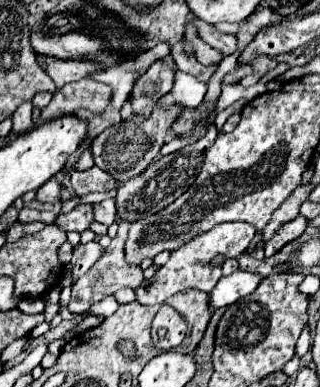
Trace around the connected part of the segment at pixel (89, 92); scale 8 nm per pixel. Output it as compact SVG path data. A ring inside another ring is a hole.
M80 79L76 83L66 83L54 95L56 97L52 97L50 105L40 113L42 121L50 121L66 113L78 113L80 107L86 107L94 113L102 113L106 101L110 99L110 87L92 79Z

